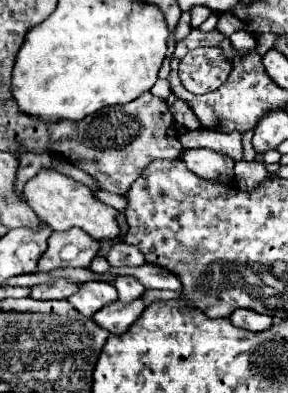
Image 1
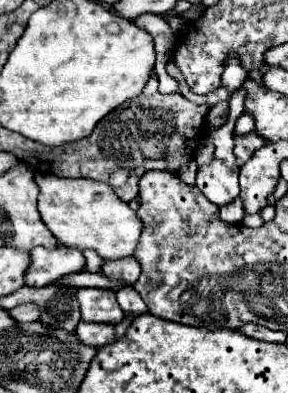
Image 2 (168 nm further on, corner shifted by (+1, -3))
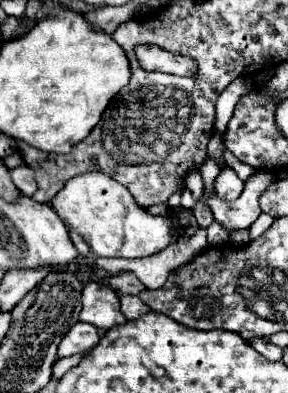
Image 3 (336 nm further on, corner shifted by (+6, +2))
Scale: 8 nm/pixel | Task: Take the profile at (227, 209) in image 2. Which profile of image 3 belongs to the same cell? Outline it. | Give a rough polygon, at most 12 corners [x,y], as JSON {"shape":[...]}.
{"shape":[[207,232],[179,238],[139,260],[95,258],[109,274],[131,270],[147,288],[207,248]]}

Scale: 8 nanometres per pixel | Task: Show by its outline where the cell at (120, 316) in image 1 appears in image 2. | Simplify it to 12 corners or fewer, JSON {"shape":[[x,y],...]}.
{"shape":[[80,321],[78,339],[102,347],[116,341],[114,325]]}

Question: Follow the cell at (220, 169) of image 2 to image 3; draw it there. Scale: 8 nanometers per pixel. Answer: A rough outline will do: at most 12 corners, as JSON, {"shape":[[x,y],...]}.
{"shape":[[223,168],[215,180],[221,200],[241,196],[243,180],[231,168]]}

